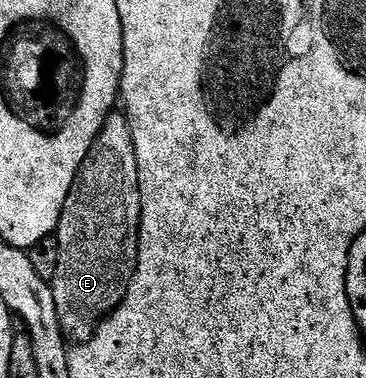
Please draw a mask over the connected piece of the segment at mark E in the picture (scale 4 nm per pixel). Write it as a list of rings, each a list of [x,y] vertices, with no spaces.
[[[115,110],[104,122],[96,142],[92,142],[92,150],[84,158],[76,178],[72,182],[72,190],[64,202],[64,210],[60,214],[58,223],[57,237],[60,246],[60,258],[56,262],[56,274],[49,280],[49,286],[56,302],[56,314],[62,327],[62,331],[70,342],[81,342],[89,339],[94,334],[95,328],[110,315],[114,309],[120,306],[122,299],[126,297],[126,291],[130,288],[130,283],[134,277],[134,272],[138,268],[138,227],[142,221],[142,199],[140,198],[140,182],[138,181],[138,167],[136,166],[136,146],[132,142],[132,130],[130,123],[127,122],[125,115],[121,111]]]

